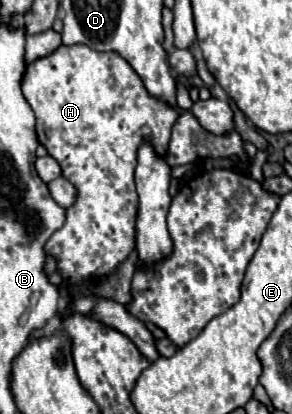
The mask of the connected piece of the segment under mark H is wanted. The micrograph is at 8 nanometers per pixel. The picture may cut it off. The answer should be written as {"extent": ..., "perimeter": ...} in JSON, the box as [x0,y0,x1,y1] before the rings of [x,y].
{"extent":[21,44,181,282],"perimeter":[[[85,44],[59,46],[51,56],[29,64],[21,82],[25,100],[35,112],[37,138],[53,156],[63,176],[77,188],[77,202],[67,208],[67,220],[59,232],[47,242],[47,254],[59,260],[59,270],[69,282],[87,282],[89,278],[107,276],[135,248],[135,208],[137,192],[133,172],[137,164],[137,148],[143,140],[151,140],[157,154],[163,156],[169,146],[171,130],[181,116],[177,108],[155,100],[145,90],[135,70],[115,52],[97,52]]]}

